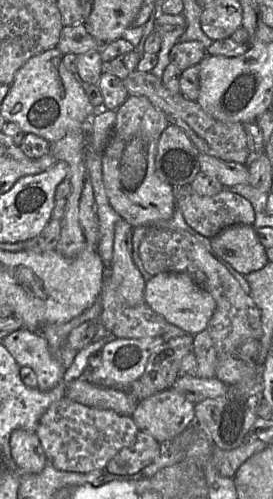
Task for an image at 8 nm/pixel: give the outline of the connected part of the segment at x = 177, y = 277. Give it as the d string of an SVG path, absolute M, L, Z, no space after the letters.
M165 272L152 276L146 281L144 300L170 325L175 325L190 335L195 335L207 328L216 308L214 298L201 288L190 275L182 272Z

